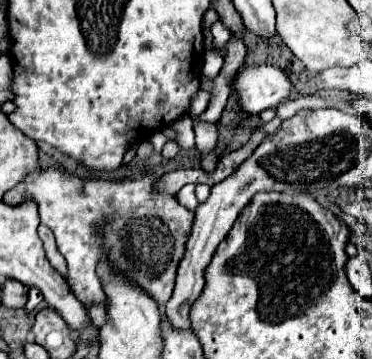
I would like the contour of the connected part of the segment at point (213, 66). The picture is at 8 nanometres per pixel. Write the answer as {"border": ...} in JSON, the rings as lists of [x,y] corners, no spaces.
{"border":[[[207,53],[207,55],[203,57],[201,75],[207,77],[207,79],[213,79],[213,77],[217,77],[217,73],[221,71],[221,67],[223,67],[223,59],[215,57],[215,53]]]}

